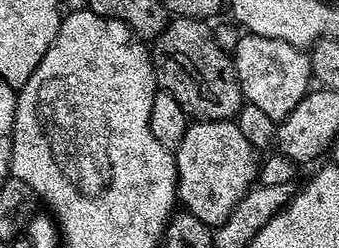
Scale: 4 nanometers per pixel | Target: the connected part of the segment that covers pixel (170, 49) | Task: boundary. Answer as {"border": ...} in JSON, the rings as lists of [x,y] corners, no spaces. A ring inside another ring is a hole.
{"border":[[[188,17],[171,19],[166,28],[152,41],[150,61],[154,63],[154,79],[157,87],[170,92],[186,111],[187,117],[200,120],[234,120],[244,103],[242,87],[234,69],[231,53],[220,50],[213,38],[213,27],[207,21]]]}

